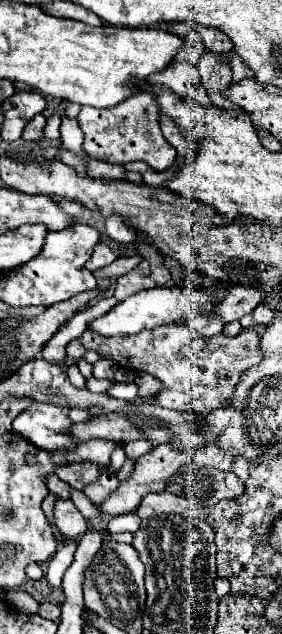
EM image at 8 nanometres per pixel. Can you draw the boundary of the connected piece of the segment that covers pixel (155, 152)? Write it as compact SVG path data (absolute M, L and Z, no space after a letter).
M136 95L124 101L120 107L112 107L112 109L82 107L78 115L78 123L80 123L80 129L84 131L84 151L96 159L118 163L118 165L124 165L128 161L144 161L154 171L166 171L174 163L176 151L164 139L158 119L150 117L150 113L146 111L142 103L144 99L146 97Z

